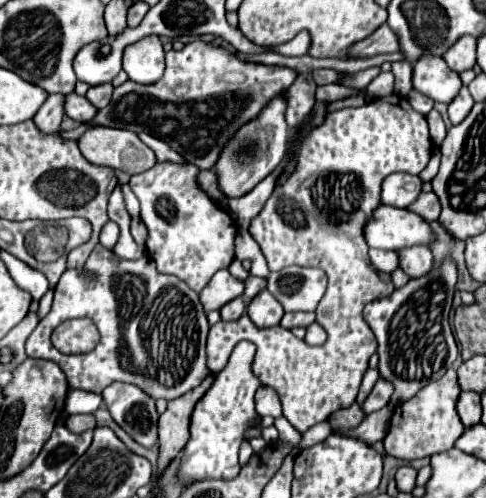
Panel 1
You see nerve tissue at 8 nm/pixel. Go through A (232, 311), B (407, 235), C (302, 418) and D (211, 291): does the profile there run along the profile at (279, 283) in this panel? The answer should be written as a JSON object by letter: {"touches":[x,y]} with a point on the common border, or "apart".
{"A":"apart","B":"apart","C":{"touches":[309,266]},"D":"apart"}

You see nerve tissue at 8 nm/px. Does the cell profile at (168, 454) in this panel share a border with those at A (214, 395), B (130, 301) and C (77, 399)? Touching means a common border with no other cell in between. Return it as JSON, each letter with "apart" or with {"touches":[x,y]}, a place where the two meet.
{"A":{"touches":[192,413]},"B":{"touches":[189,390]},"C":"apart"}

